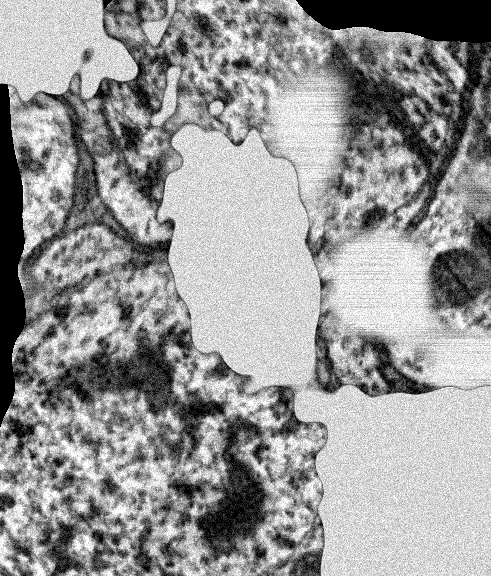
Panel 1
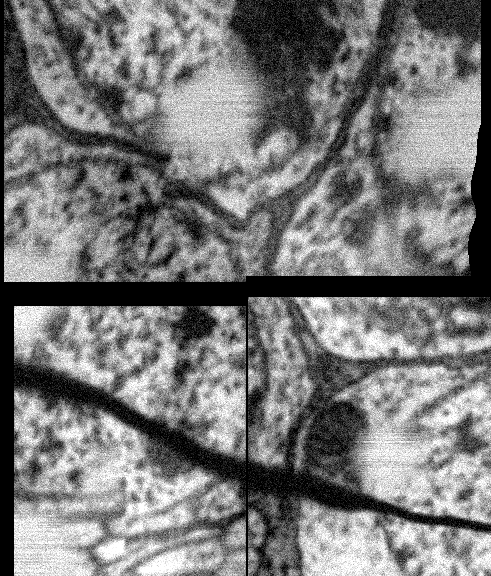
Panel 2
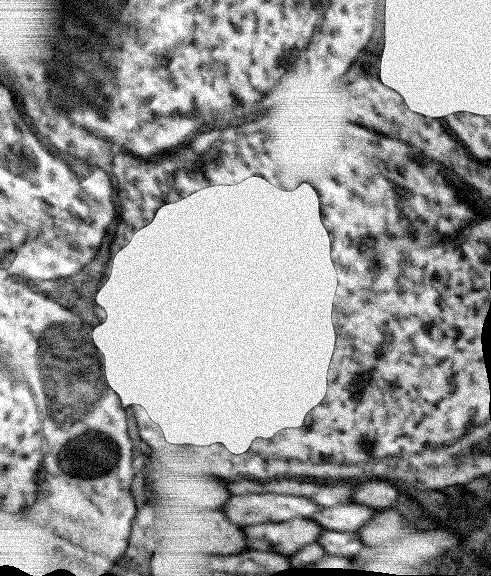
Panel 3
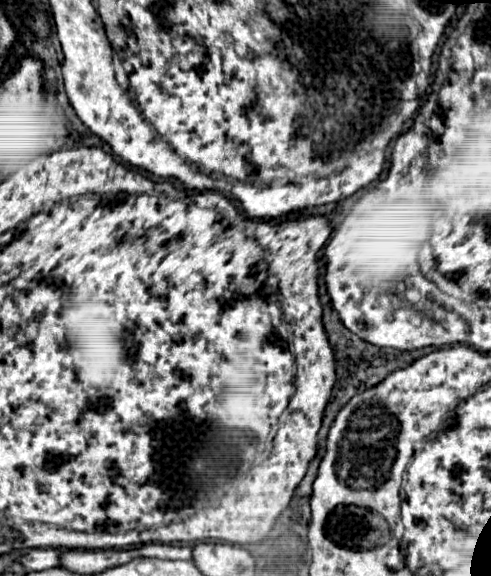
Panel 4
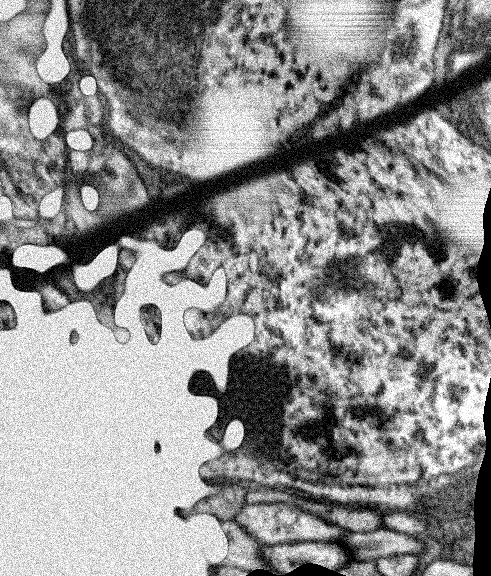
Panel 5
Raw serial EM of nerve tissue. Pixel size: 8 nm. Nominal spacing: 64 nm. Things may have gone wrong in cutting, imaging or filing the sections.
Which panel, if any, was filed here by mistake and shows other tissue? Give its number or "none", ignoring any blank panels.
none

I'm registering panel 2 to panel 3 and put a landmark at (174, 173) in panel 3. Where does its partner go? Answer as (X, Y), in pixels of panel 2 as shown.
(222, 236)

